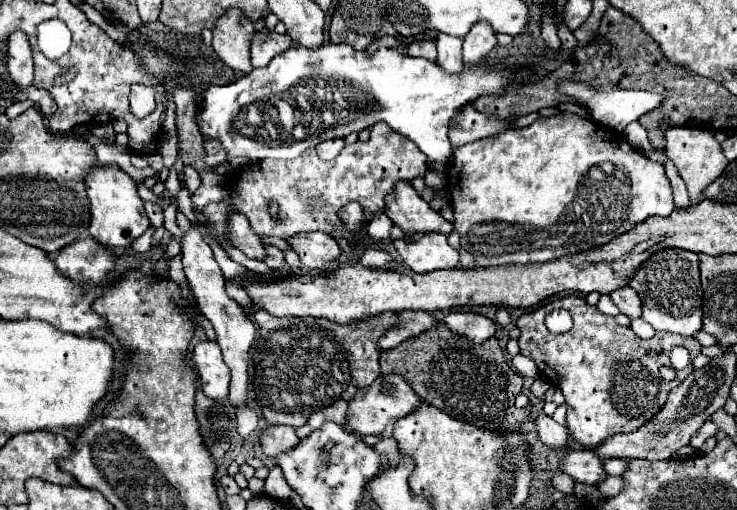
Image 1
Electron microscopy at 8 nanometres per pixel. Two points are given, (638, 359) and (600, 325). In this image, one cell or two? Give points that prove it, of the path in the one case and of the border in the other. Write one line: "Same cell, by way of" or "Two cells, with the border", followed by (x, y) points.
Same cell, by way of (613, 350)

